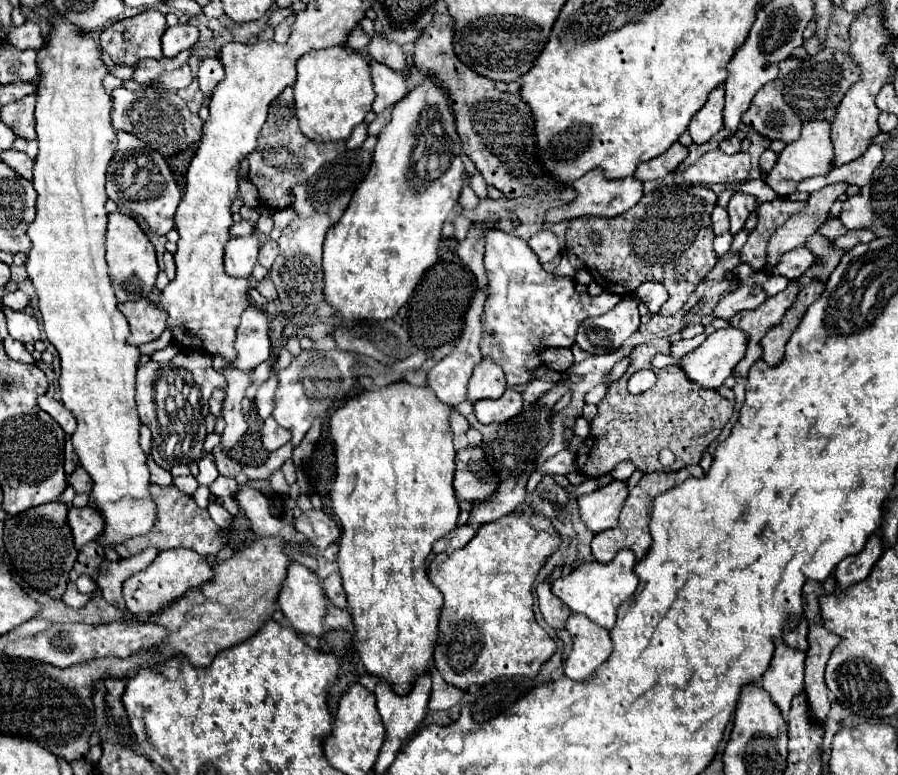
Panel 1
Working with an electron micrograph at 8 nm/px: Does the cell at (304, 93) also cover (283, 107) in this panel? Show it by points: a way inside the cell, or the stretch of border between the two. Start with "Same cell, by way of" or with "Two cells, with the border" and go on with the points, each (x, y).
Two cells, with the border (293, 86), (295, 115), (300, 132), (308, 140), (316, 141), (320, 144), (337, 141), (346, 142)

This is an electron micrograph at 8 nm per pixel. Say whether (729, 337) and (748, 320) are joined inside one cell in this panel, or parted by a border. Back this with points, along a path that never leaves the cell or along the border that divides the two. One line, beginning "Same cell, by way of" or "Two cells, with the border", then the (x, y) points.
Two cells, with the border (730, 326), (736, 327), (737, 329), (742, 329), (750, 337), (745, 357), (743, 357), (743, 359), (739, 361), (738, 366), (734, 368), (734, 372)

